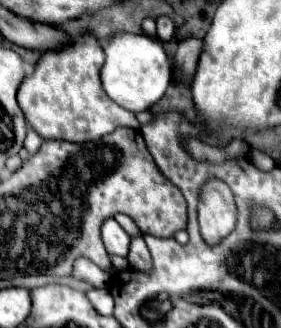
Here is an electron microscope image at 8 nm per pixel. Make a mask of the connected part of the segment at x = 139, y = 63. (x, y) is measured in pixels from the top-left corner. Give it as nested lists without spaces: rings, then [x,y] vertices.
[[[116,34],[104,48],[104,52],[106,64],[102,68],[102,84],[106,94],[118,106],[136,114],[148,110],[164,96],[170,84],[170,64],[160,42],[138,34]]]

